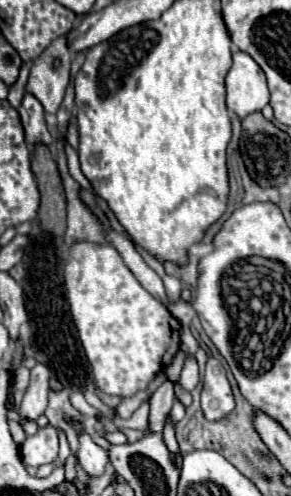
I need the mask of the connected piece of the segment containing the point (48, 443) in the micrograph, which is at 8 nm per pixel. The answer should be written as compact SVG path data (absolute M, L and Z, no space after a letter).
M47 425L35 435L21 443L21 461L27 467L41 467L45 463L55 463L59 459L59 439L57 431Z

